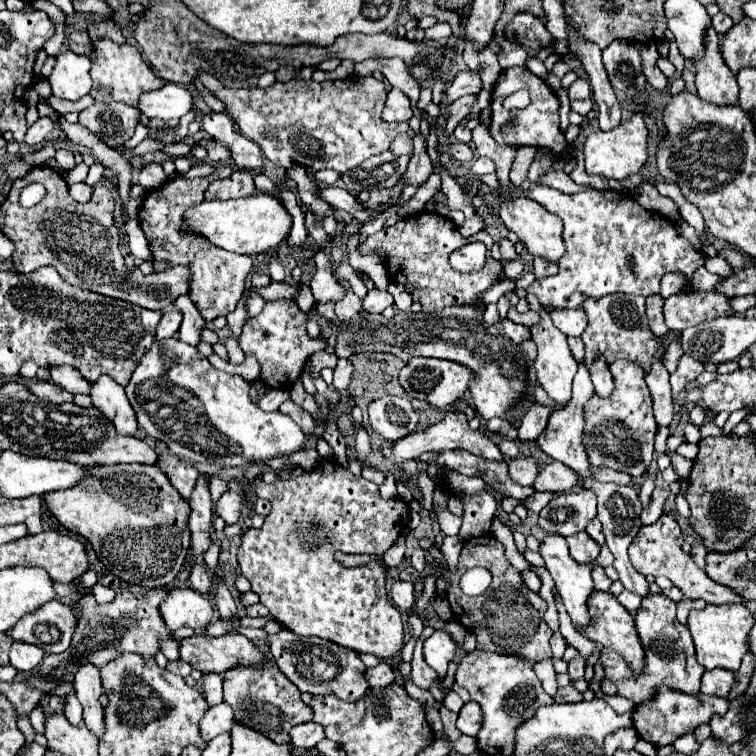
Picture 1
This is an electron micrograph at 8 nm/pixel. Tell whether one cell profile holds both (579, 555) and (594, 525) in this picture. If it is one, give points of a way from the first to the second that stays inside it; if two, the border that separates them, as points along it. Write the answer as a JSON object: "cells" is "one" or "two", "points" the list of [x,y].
{"cells":"two","points":[[584,531],[587,531],[587,534],[591,536],[591,538],[593,538],[593,540],[595,540],[595,542],[597,542],[598,545],[601,546]]}

